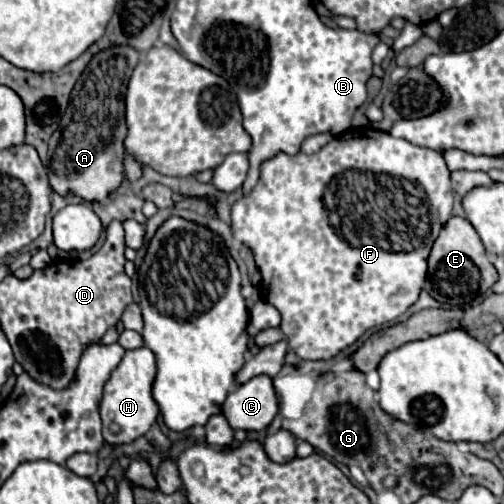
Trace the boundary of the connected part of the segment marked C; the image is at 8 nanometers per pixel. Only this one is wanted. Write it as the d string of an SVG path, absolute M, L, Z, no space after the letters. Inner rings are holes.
M269 376L239 384L223 404L223 416L233 430L265 430L277 416L277 396Z

